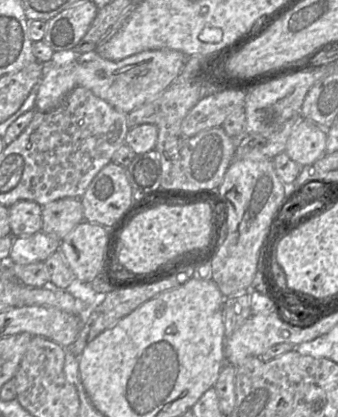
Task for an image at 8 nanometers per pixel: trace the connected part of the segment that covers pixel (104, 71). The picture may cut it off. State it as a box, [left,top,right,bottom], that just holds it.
[76,50,186,114]

